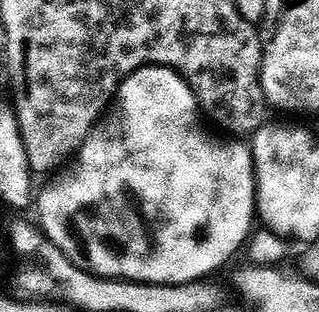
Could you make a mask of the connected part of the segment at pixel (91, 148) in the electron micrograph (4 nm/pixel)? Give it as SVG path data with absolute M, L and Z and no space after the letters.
M148 67L146 69L138 69L135 73L128 73L124 76L122 83L119 85L119 92L115 95L115 100L110 106L109 112L96 124L95 128L92 129L90 135L85 139L85 143L79 148L77 156L66 166L67 173L60 172L55 182L44 191L43 194L38 194L37 197L37 209L39 205L39 221L38 224L41 226L43 233L46 234L47 240L51 241L57 246L68 258L74 258L74 253L80 249L83 252L83 257L87 260L85 263L86 268L90 270L97 278L108 278L118 279L120 281L130 282L143 282L147 285L158 285L160 287L165 285L185 285L189 281L201 281L210 278L211 272L214 269L219 269L239 248L241 250L248 244L249 238L253 233L253 226L251 227L251 220L254 222L257 217L257 202L255 199L255 159L251 156L250 148L246 144L240 143L235 139L223 139L227 141L214 141L209 134L203 130L203 125L199 122L201 118L201 110L199 107L199 101L195 98L195 93L191 88L187 86L186 81L175 72L174 69L161 69L158 67Z

